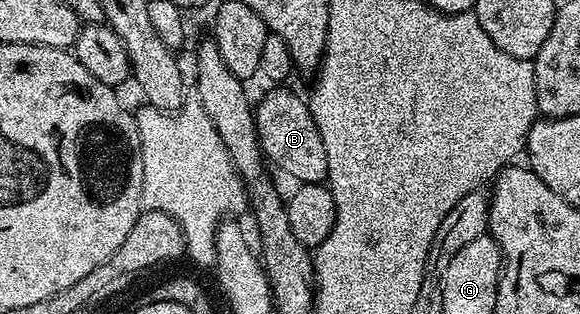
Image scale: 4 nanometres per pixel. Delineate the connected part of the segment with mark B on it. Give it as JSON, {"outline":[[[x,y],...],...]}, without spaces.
{"outline":[[[285,85],[274,86],[269,89],[273,91],[262,97],[261,104],[256,104],[255,118],[261,152],[274,168],[277,166],[283,174],[297,179],[293,181],[298,184],[324,182],[327,177],[327,155],[318,125],[308,102],[287,88]]]}

